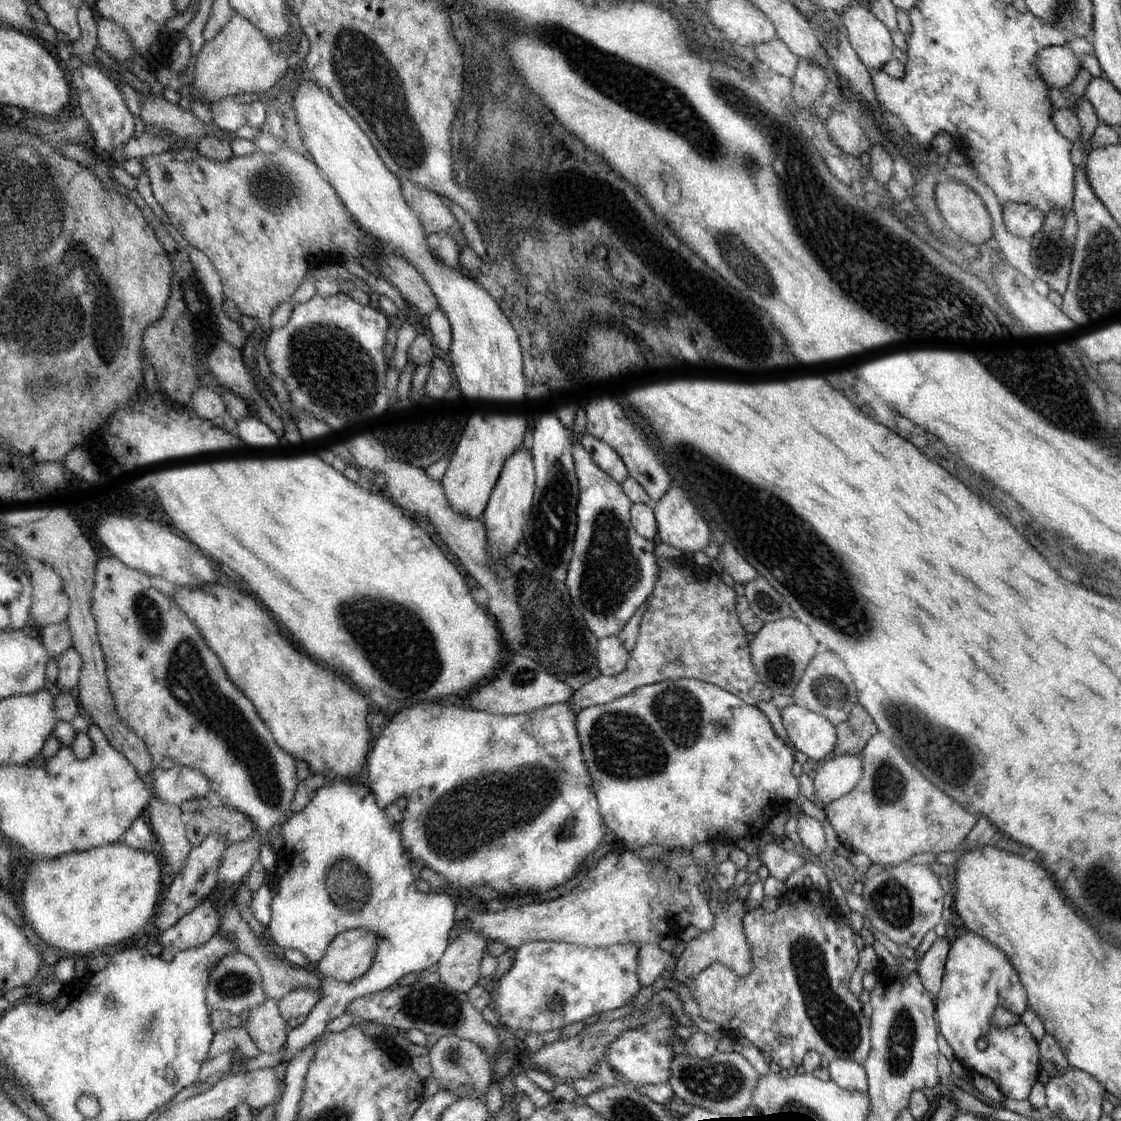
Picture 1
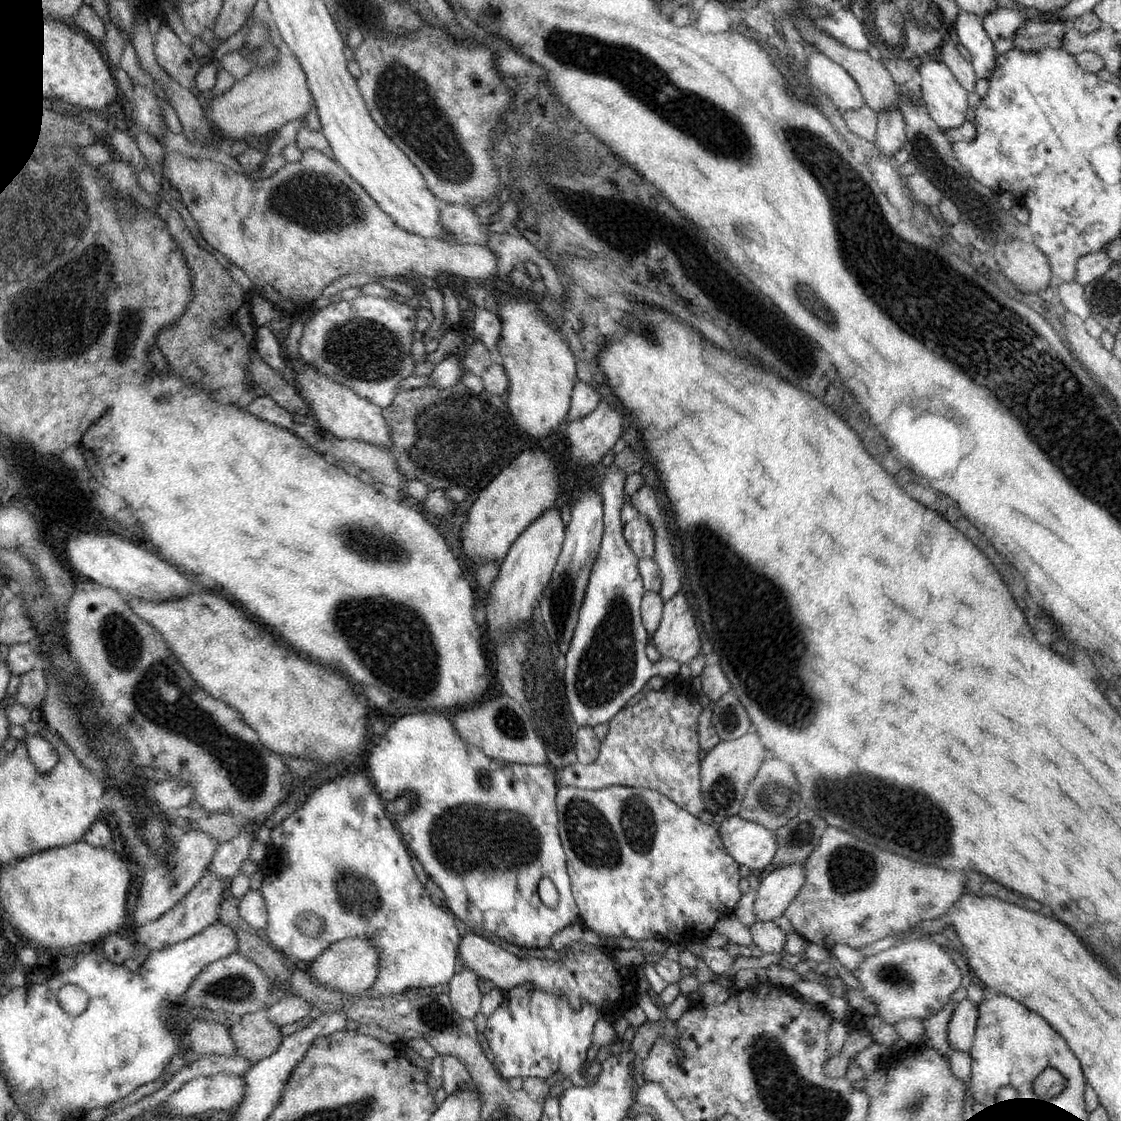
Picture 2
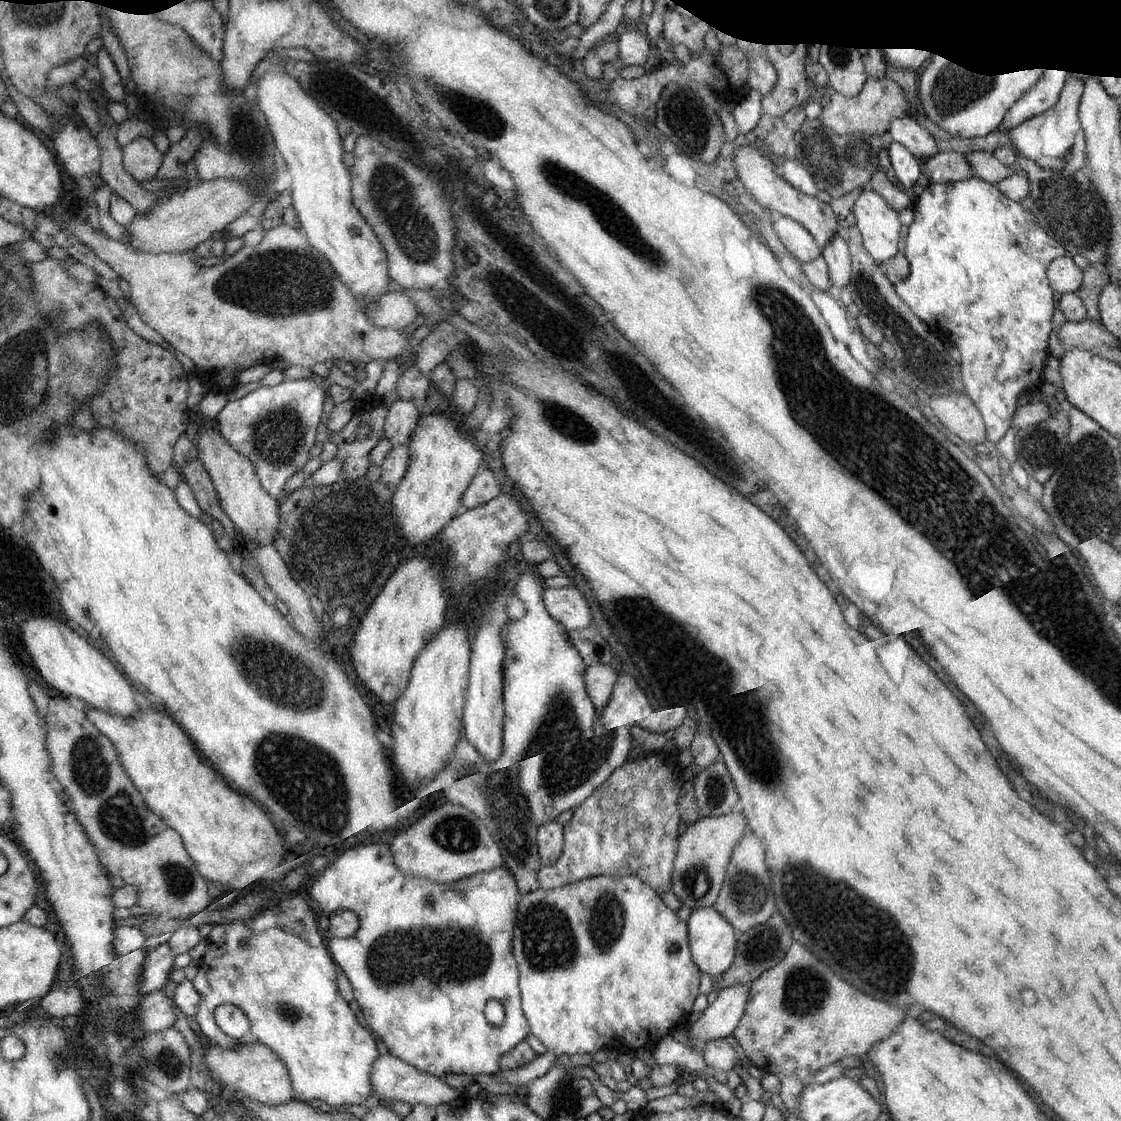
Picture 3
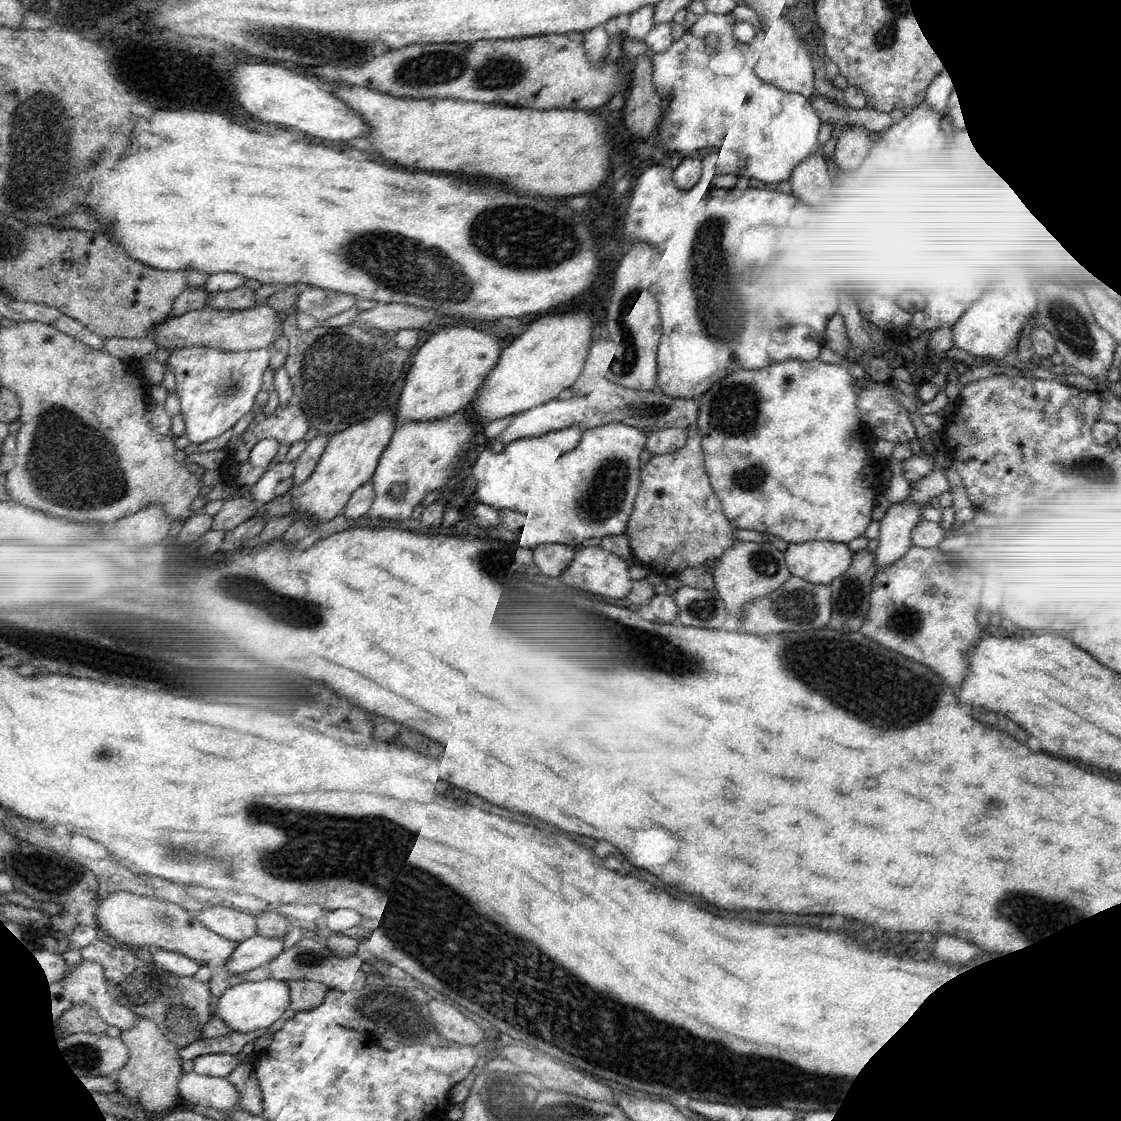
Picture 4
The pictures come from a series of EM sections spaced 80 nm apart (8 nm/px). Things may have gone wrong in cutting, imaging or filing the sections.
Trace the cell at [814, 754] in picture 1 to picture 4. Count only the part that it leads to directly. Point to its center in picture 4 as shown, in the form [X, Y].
[820, 562]

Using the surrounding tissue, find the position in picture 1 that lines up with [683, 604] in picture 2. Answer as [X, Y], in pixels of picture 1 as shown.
[674, 503]

